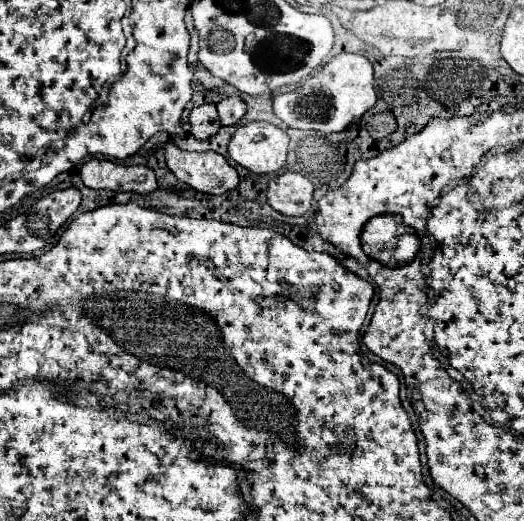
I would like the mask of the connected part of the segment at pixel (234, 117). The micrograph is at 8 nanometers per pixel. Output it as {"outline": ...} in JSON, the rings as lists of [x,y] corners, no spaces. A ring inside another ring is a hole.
{"outline":[[[230,96],[230,98],[224,98],[216,104],[218,108],[218,114],[220,114],[220,122],[224,126],[230,126],[230,124],[236,124],[244,112],[246,112],[246,104],[242,102],[240,96]]]}

